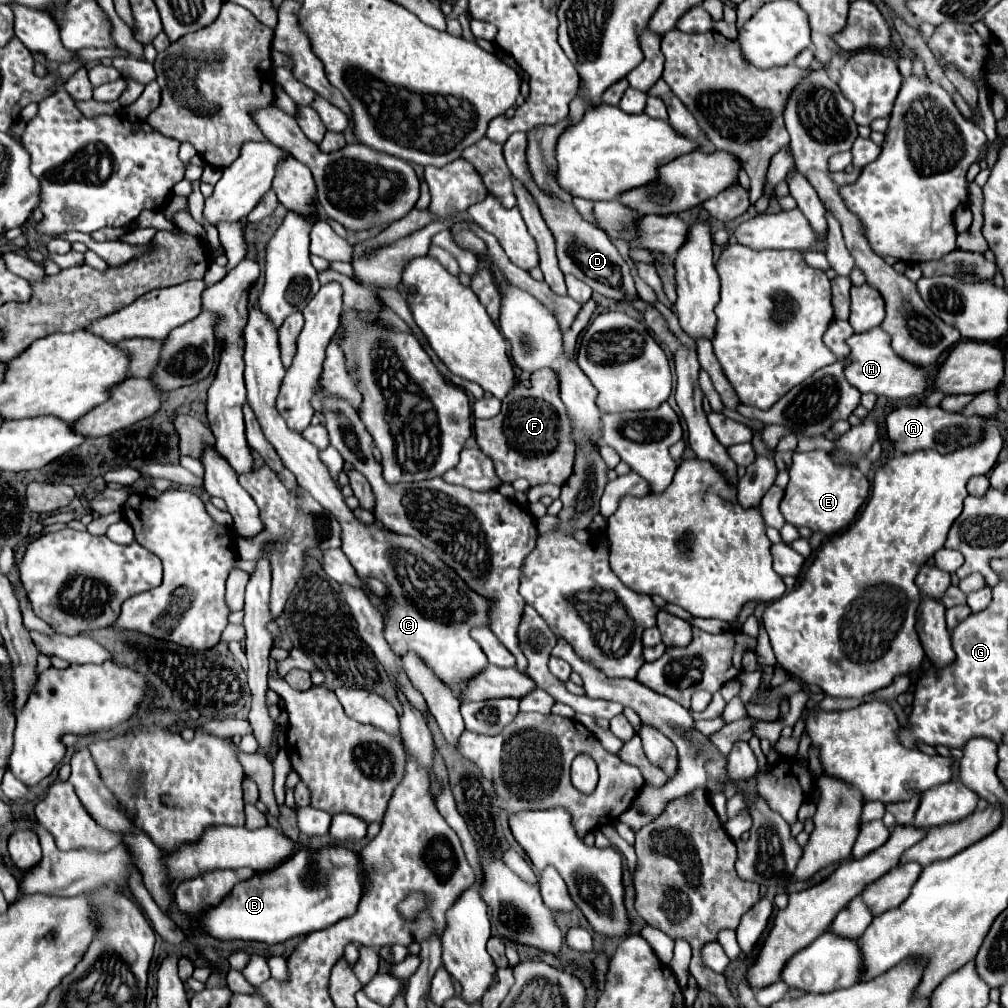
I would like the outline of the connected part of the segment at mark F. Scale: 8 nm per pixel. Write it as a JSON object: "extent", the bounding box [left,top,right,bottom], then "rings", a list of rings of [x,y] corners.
{"extent":[474,368,576,486],"rings":[[[552,368],[536,370],[530,380],[532,380],[530,388],[524,388],[518,384],[502,400],[502,410],[498,416],[488,420],[476,420],[474,436],[478,446],[494,460],[496,474],[502,478],[502,482],[514,482],[518,478],[526,478],[530,486],[546,484],[546,482],[562,486],[566,478],[570,478],[572,474],[576,454],[574,454],[574,446],[570,446],[570,438],[566,438],[566,434],[570,434],[570,422],[566,422],[566,408],[562,406],[562,400],[560,400],[560,380]]]}

